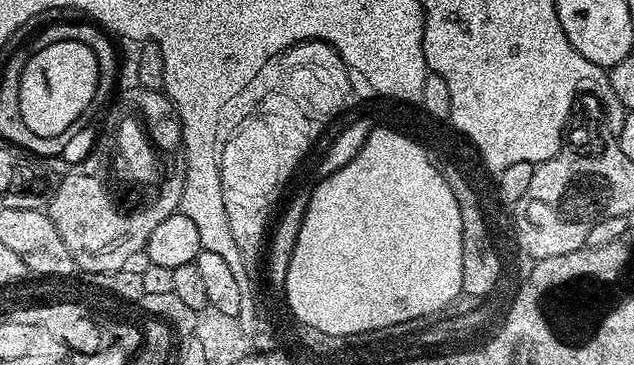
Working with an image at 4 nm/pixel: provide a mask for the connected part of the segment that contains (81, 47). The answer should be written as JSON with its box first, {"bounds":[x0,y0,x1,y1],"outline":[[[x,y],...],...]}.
{"bounds":[20,41,98,137],"outline":[[[54,41],[46,49],[32,53],[22,69],[20,93],[22,119],[42,137],[68,131],[90,105],[98,85],[96,54],[82,41]]]}

